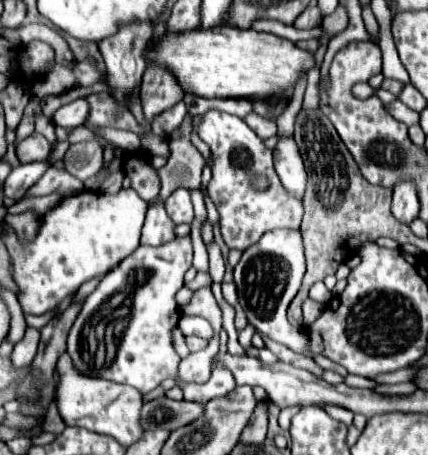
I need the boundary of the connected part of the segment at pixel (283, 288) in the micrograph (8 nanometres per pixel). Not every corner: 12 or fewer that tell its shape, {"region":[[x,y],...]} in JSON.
{"region":[[271,230],[235,266],[239,302],[263,336],[315,360],[287,306],[305,274],[299,230]]}

